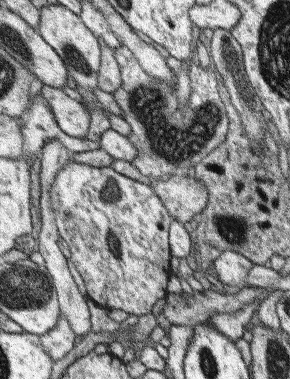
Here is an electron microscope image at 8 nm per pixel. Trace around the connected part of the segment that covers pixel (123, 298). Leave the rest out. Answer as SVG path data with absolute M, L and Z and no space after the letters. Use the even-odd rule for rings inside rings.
M75 160L69 161L68 165L60 171L56 181L53 182L51 200L57 215L59 232L61 233L61 237L67 242L69 250L72 251L72 253L70 253L70 261L74 264L77 271L81 273L89 297L104 308L123 310L127 314L140 317L141 319L151 317L154 305L156 305L160 299L167 297L166 289L168 289L168 281L170 281L172 271L172 269L170 269L170 257L172 257L170 251L170 228L174 220L165 202L161 200L161 197L158 197L152 184L136 181L134 178L118 173L118 170L112 167L94 167L86 163L78 163Z

